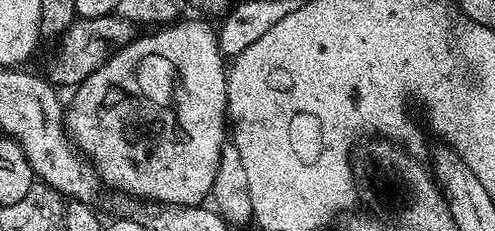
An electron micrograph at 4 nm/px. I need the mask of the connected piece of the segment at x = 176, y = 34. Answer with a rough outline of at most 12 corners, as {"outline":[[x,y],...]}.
{"outline":[[217,30],[134,37],[67,102],[106,187],[198,206],[227,145]]}

